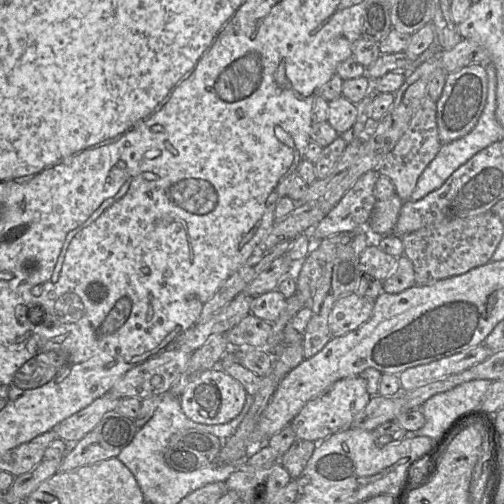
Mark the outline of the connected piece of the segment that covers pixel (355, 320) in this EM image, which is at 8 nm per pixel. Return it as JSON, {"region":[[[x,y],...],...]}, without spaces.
{"region":[[[356,293],[340,298],[329,315],[329,328],[332,336],[343,336],[367,322],[372,316],[374,302]]]}

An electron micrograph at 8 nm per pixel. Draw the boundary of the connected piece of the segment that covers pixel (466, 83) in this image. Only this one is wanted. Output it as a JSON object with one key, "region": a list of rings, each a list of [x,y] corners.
{"region":[[[471,65],[449,73],[436,102],[439,139],[442,144],[464,137],[476,126],[487,100],[487,73],[482,65]]]}

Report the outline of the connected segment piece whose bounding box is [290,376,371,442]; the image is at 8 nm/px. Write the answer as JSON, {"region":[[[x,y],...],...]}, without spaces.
{"region":[[[359,376],[344,378],[336,381],[322,394],[307,402],[290,425],[298,439],[312,442],[326,439],[340,430],[349,428],[355,416],[366,407],[370,399],[371,395]]]}

